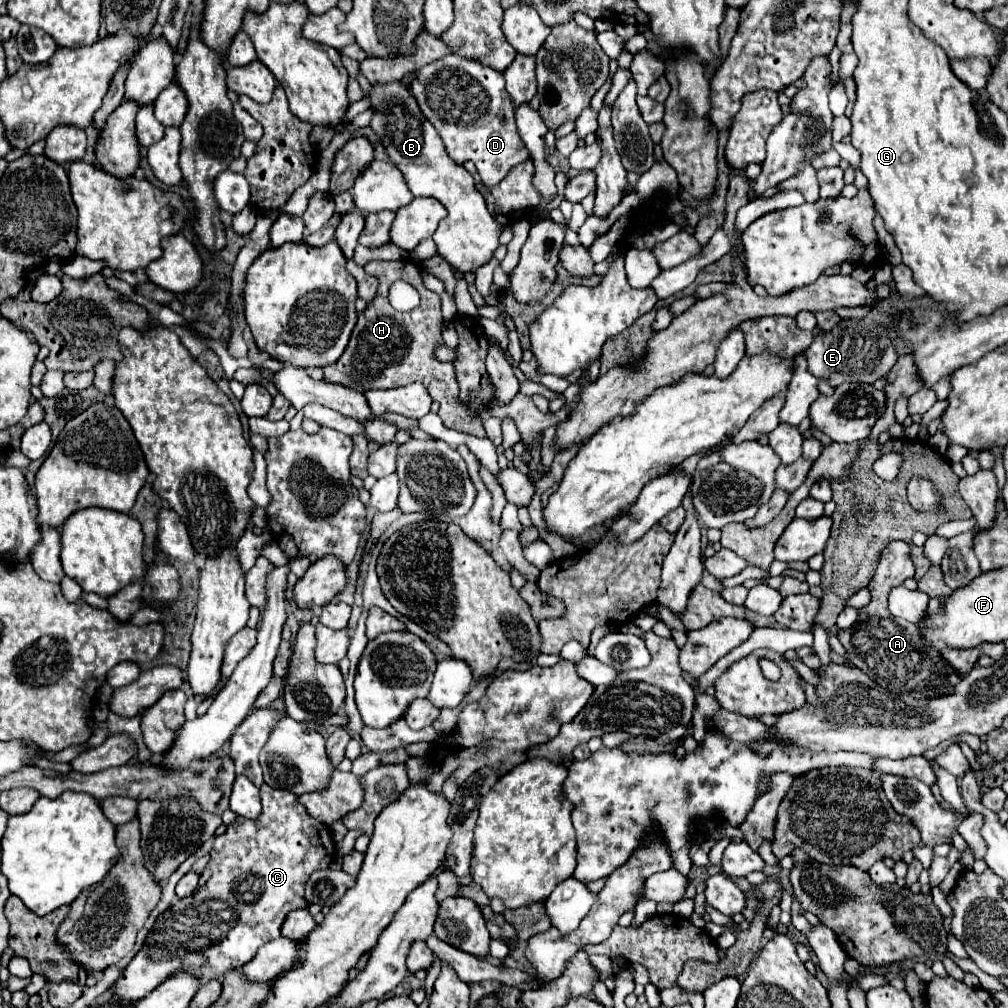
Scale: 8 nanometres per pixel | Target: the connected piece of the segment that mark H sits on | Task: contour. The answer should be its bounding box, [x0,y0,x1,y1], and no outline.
[325,260,486,436]

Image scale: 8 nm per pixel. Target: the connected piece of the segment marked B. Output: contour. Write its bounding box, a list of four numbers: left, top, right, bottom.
[369,82,503,274]

